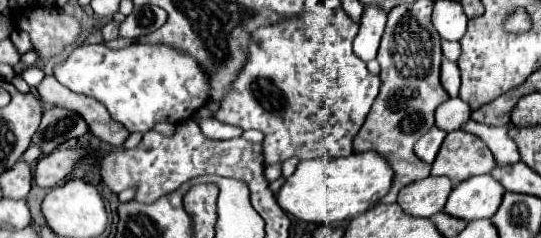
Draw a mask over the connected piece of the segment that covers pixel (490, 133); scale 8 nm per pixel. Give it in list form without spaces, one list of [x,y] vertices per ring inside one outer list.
[[[470,119],[468,123],[462,125],[462,129],[468,129],[470,133],[480,135],[486,141],[486,145],[490,147],[490,151],[494,153],[494,157],[496,157],[500,167],[510,167],[510,165],[520,161],[518,149],[510,141],[510,137],[506,135],[504,127],[486,127],[486,125],[480,125],[480,123]]]

